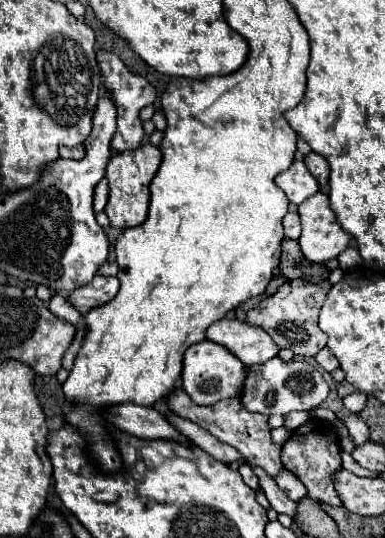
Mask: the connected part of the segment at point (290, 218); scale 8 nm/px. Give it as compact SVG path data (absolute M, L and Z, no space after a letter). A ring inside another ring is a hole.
M287 214L283 218L283 228L285 228L285 236L291 240L299 240L301 236L301 222L299 222L299 214Z

